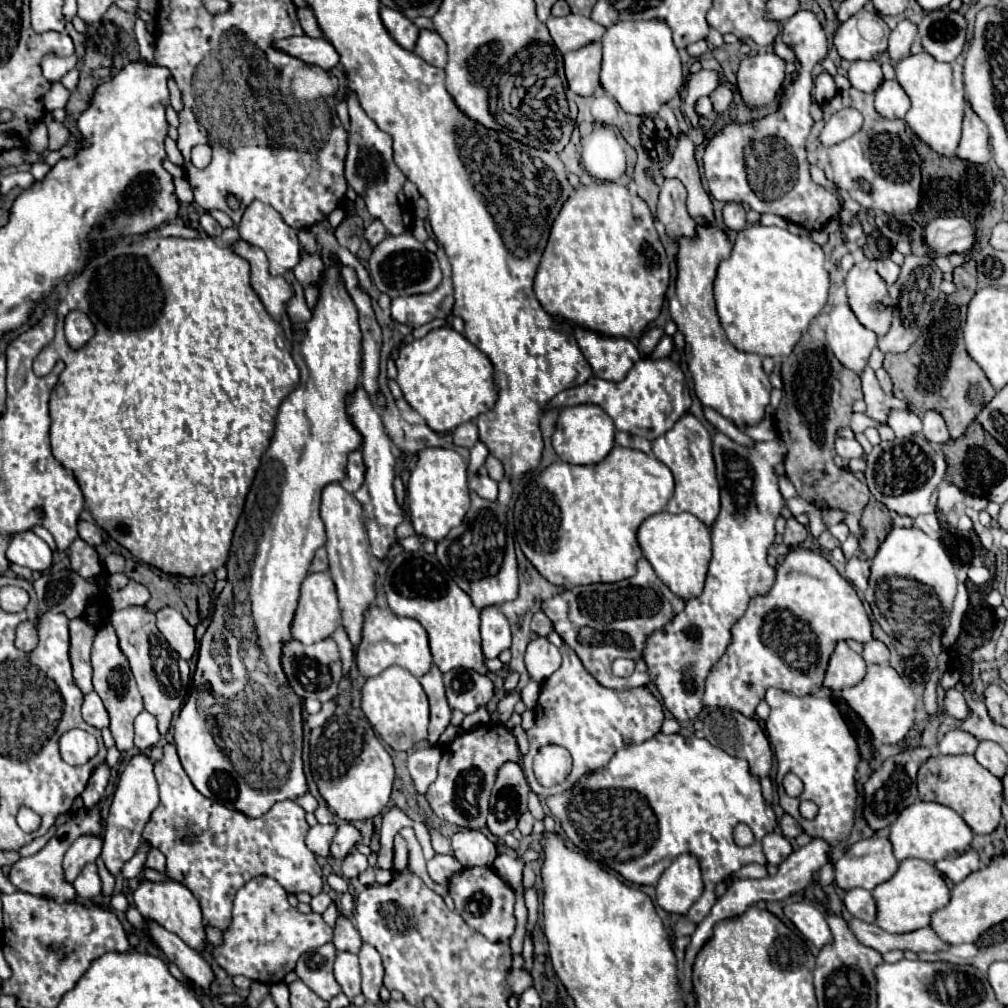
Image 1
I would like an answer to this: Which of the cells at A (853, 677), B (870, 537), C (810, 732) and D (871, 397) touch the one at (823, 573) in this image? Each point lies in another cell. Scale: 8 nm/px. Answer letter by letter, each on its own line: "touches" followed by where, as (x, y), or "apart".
A: touches (829, 658)
B: apart
C: touches (786, 692)
D: apart

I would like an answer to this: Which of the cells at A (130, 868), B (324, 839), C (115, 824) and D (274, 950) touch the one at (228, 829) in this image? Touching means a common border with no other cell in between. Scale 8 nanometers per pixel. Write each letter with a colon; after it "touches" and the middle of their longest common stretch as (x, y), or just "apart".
A: touches (148, 842)
B: touches (306, 843)
C: touches (156, 805)
D: touches (247, 882)

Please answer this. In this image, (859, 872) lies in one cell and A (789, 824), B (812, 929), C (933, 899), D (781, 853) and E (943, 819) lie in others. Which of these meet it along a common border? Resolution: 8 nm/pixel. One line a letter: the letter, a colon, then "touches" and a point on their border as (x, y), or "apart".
A: apart
B: apart
C: touches (888, 879)
D: apart
E: touches (891, 848)

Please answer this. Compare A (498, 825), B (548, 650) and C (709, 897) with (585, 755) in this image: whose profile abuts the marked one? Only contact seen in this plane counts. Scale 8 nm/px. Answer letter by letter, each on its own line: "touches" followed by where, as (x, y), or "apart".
A: touches (525, 776)
B: touches (557, 668)
C: touches (604, 765)

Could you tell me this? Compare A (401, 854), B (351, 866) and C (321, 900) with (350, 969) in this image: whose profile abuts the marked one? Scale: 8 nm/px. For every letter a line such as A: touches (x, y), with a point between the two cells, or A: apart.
A: apart
B: apart
C: apart

